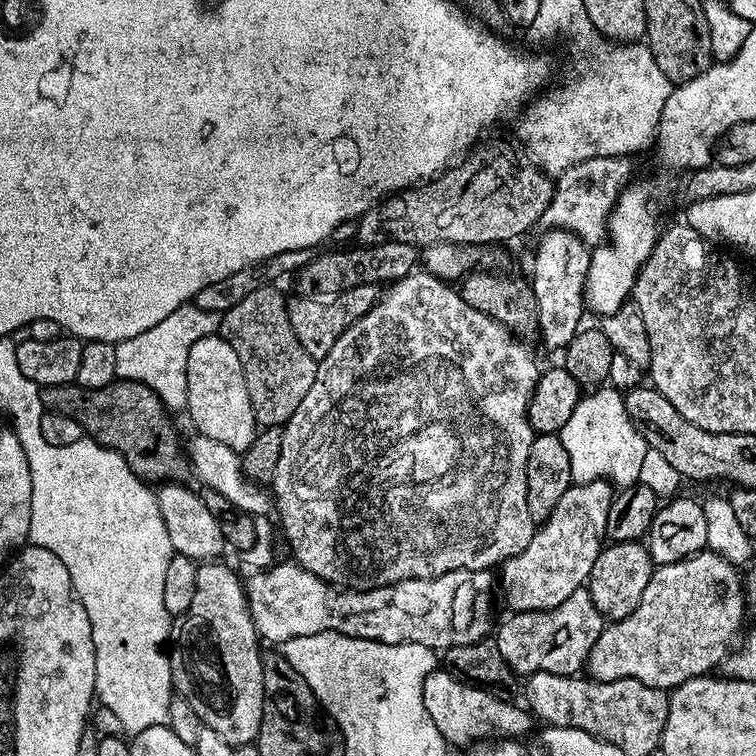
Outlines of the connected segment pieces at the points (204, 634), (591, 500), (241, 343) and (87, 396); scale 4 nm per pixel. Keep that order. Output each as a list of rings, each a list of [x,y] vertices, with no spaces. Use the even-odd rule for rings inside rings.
[[[224,562],[201,563],[196,569],[196,589],[190,610],[179,617],[170,640],[173,689],[194,706],[194,714],[198,714],[204,727],[214,730],[214,734],[222,734],[222,738],[233,746],[255,741],[262,726],[264,705],[262,641],[248,609],[244,586],[245,581],[239,580],[235,570],[227,568]]]
[[[595,480],[585,484],[573,483],[571,488],[558,498],[558,506],[554,506],[552,513],[547,520],[537,527],[536,533],[530,538],[530,546],[522,550],[514,558],[507,560],[499,569],[498,580],[504,583],[504,600],[512,607],[513,613],[517,612],[545,612],[554,606],[562,606],[574,590],[585,587],[588,582],[588,575],[598,558],[601,548],[606,544],[606,533],[608,531],[608,515],[614,488],[609,481]]]
[[[267,284],[258,290],[250,290],[238,306],[230,306],[230,310],[220,316],[219,335],[223,336],[234,351],[238,359],[242,361],[242,374],[246,374],[246,391],[250,394],[250,406],[254,406],[254,418],[261,429],[268,427],[281,427],[288,423],[288,420],[298,410],[302,398],[314,386],[316,377],[316,365],[318,361],[310,358],[306,350],[302,350],[302,342],[294,334],[290,326],[290,314],[288,313],[288,300],[279,292],[279,287]]]
[[[115,379],[111,384],[101,388],[84,388],[81,384],[49,384],[41,387],[40,397],[44,403],[45,409],[58,414],[66,414],[66,418],[74,418],[78,426],[82,426],[85,433],[91,439],[98,441],[102,446],[122,454],[134,470],[134,474],[139,480],[145,482],[171,482],[174,484],[191,485],[194,480],[192,466],[188,462],[188,457],[182,451],[182,440],[176,437],[176,428],[172,425],[169,409],[164,407],[158,394],[150,390],[150,386],[142,386],[142,382],[133,380]]]

